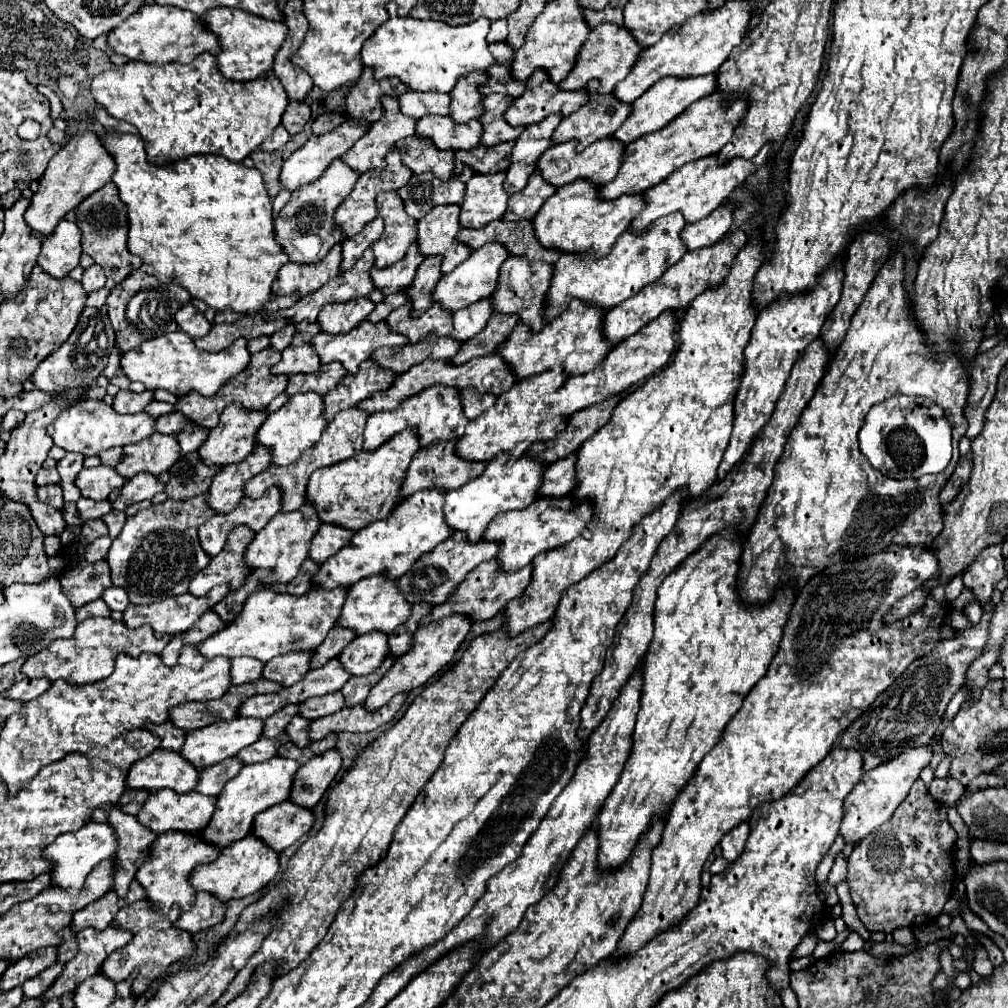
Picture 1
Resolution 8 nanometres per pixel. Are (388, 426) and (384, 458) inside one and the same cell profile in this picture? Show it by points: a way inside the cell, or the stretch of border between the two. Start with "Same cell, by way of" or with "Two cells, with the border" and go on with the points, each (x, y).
Two cells, with the border (363, 449), (376, 451), (396, 434), (402, 433), (407, 428), (416, 429), (422, 448)

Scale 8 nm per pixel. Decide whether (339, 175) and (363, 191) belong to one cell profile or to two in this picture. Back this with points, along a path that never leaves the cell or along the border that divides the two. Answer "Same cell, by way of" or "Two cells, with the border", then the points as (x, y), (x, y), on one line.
Two cells, with the border (345, 237), (344, 233), (340, 232), (339, 228), (336, 228), (335, 211), (348, 198), (361, 175)

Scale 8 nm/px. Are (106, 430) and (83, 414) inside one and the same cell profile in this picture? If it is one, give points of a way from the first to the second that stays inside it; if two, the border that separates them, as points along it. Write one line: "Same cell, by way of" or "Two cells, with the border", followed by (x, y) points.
Same cell, by way of (94, 426)

